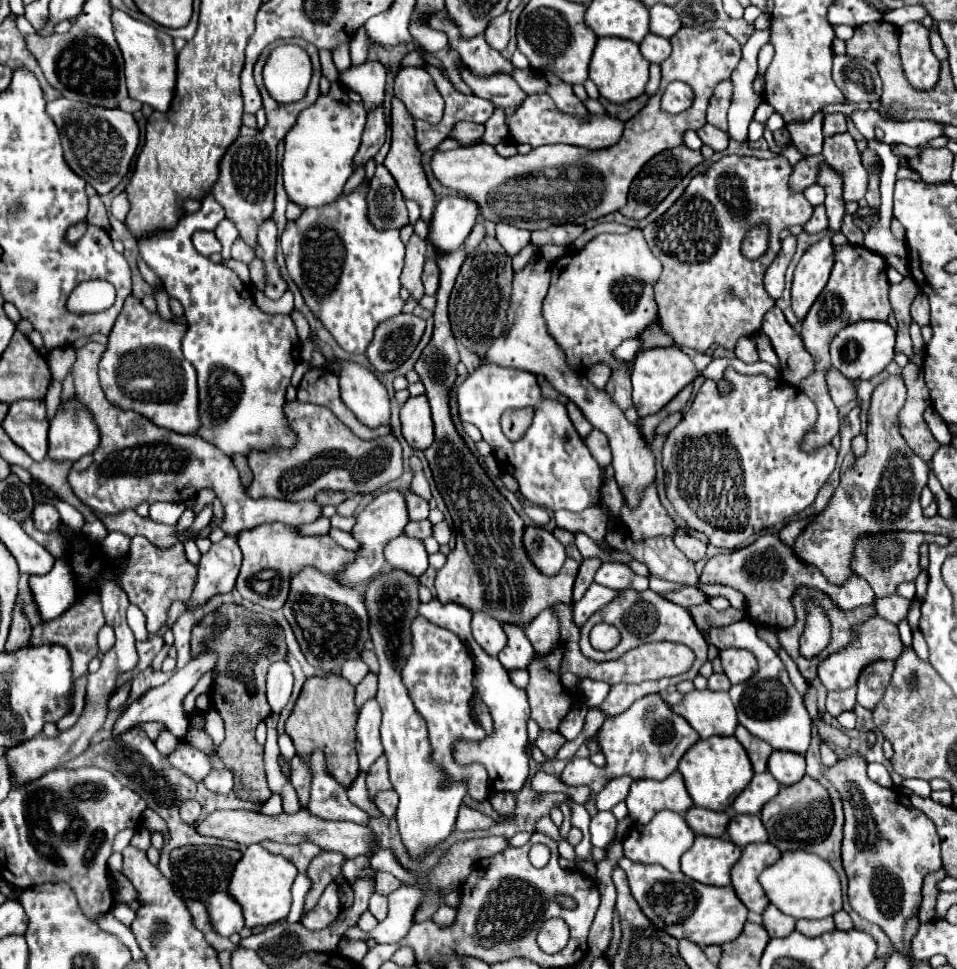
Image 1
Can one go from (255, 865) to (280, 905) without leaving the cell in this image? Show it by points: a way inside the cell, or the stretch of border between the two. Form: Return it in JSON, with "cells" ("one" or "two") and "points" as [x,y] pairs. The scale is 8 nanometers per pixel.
{"cells":"one","points":[[278,883]]}

